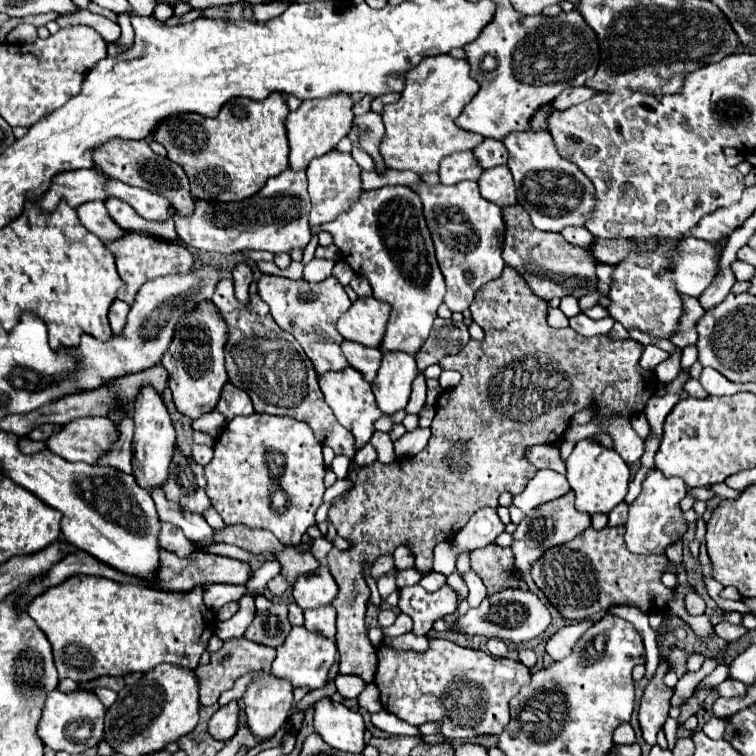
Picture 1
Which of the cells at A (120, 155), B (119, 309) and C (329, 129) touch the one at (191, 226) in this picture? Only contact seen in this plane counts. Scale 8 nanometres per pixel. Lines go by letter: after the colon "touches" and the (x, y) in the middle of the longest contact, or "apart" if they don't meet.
A: touches (185, 217)
B: apart
C: touches (297, 170)

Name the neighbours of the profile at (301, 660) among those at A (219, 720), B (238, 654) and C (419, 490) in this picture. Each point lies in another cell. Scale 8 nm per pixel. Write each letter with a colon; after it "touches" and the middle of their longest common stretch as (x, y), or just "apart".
A: apart
B: touches (272, 660)
C: touches (336, 649)

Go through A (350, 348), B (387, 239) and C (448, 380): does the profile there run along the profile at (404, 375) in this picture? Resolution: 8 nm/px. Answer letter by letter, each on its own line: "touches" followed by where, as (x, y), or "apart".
A: touches (378, 368)
B: touches (398, 350)
C: apart

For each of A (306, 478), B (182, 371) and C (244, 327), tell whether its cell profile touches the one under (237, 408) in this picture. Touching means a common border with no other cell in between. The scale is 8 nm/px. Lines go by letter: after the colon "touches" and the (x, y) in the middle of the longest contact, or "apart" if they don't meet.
A: touches (240, 415)
B: touches (220, 394)
C: touches (245, 392)

